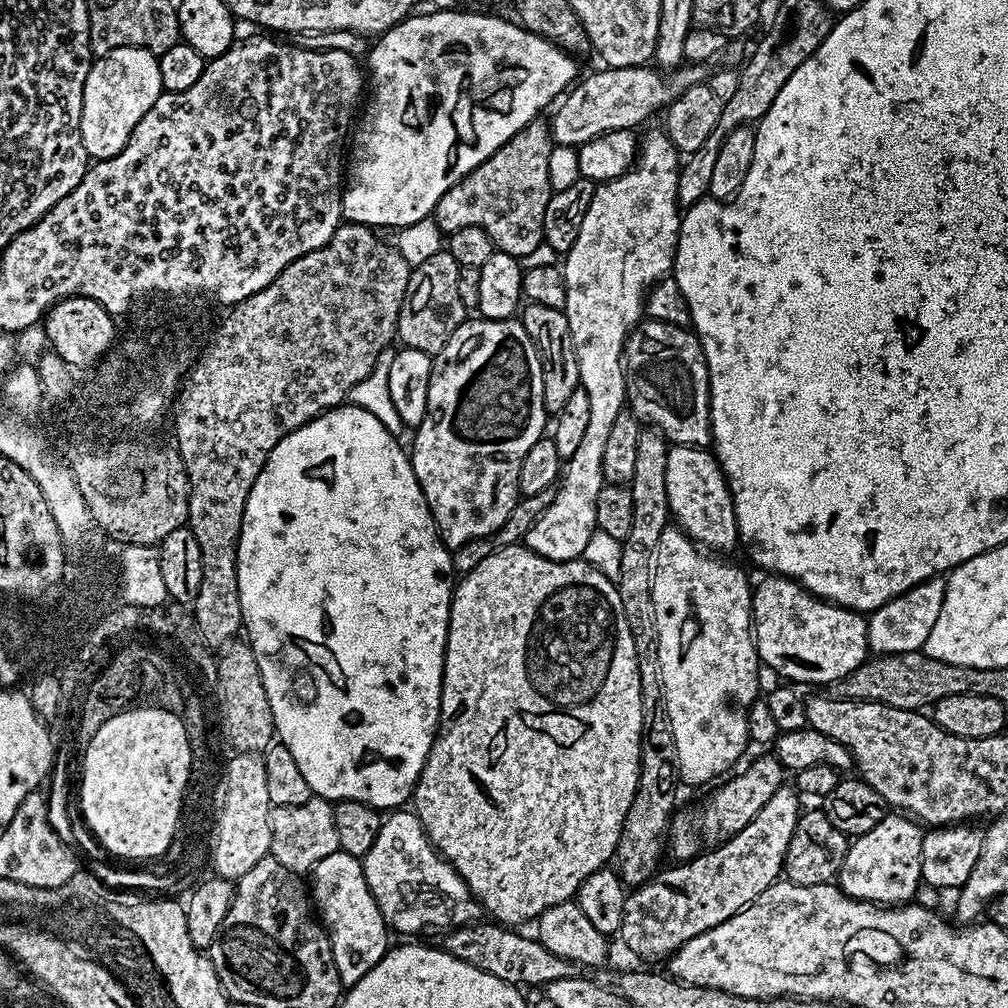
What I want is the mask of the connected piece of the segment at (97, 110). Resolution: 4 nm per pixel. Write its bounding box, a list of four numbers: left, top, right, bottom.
[80,48,163,161]

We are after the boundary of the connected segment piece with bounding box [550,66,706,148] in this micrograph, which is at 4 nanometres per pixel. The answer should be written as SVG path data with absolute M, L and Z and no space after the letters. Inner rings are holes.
M604 66L601 69L601 72L590 73L584 81L581 79L573 83L563 99L555 105L556 113L553 114L552 120L550 119L553 145L565 144L576 148L610 130L639 129L638 126L643 120L650 119L656 111L659 113L667 109L672 99L682 94L682 90L701 83L706 76L705 69L700 66L680 66L667 74L652 66L638 68Z

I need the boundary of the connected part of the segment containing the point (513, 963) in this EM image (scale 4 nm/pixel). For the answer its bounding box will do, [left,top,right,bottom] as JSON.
[442,922,581,986]

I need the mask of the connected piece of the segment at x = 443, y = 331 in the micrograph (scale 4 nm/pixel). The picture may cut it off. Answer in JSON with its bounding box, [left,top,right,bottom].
[396,250,466,357]

